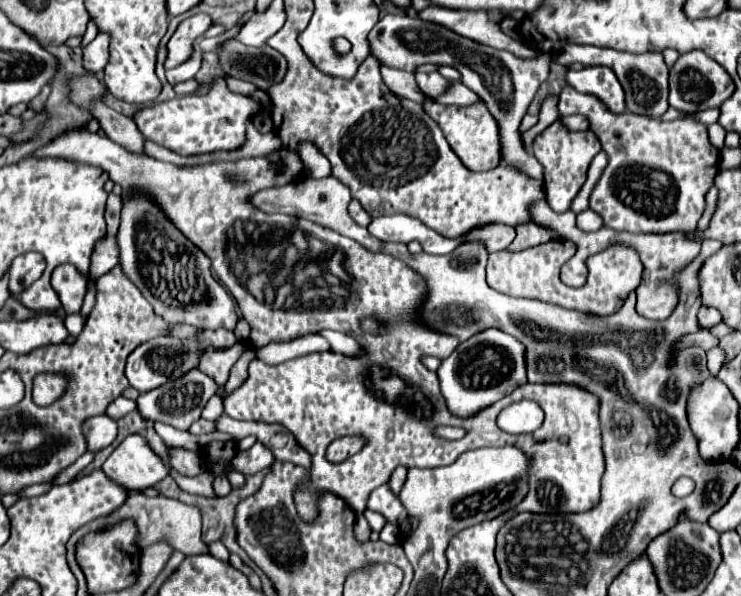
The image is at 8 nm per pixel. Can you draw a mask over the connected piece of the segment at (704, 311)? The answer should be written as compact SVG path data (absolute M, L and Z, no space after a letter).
M706 305L700 307L697 318L702 329L712 329L714 325L722 323L720 311L718 309L712 309L712 307L706 307Z

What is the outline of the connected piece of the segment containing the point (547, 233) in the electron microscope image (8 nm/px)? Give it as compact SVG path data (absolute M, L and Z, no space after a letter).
M532 222L520 224L516 228L516 237L514 241L506 248L506 251L518 252L552 239L558 239L556 231L540 227Z

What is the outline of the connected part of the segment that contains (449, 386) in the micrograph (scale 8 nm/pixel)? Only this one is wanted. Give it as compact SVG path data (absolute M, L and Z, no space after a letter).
M488 329L460 343L436 373L448 411L460 419L468 419L526 383L524 345L500 329Z

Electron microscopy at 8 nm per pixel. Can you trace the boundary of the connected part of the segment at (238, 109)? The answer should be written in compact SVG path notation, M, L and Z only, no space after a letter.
M216 77L210 91L204 95L192 93L184 97L174 97L152 107L144 107L132 115L138 131L146 141L164 145L178 155L202 155L212 151L234 151L246 141L246 121L260 113L260 103L248 95L232 93L226 79Z

